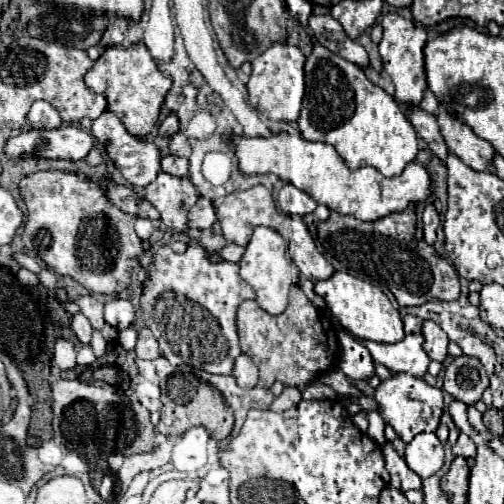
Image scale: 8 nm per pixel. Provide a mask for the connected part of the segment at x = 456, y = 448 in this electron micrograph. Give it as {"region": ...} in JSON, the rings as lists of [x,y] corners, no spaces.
{"region":[[[460,432],[460,438],[458,438],[458,442],[452,446],[452,452],[454,452],[454,456],[470,458],[470,456],[476,456],[476,446],[474,446],[474,442],[472,442],[466,434]]]}

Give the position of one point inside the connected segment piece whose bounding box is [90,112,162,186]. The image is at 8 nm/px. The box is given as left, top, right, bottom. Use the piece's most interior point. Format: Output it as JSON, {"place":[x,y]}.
{"place":[139,161]}

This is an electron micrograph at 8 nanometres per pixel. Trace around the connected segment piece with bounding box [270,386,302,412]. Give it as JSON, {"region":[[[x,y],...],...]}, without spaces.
{"region":[[[288,386],[288,388],[270,404],[270,410],[274,410],[274,412],[284,412],[284,410],[296,406],[300,400],[302,400],[302,398],[300,398],[300,390]]]}

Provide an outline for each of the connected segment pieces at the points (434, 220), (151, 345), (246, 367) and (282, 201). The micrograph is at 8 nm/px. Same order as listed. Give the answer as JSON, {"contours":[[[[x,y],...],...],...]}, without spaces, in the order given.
{"contours":[[[[432,204],[426,206],[422,214],[422,230],[424,230],[424,240],[436,240],[436,230],[440,226],[440,214]]],[[[142,328],[142,330],[138,332],[138,342],[136,342],[136,348],[134,348],[134,350],[136,350],[138,358],[142,358],[142,360],[154,360],[154,358],[160,356],[158,342],[156,342],[156,338],[150,334],[148,328]]],[[[242,354],[234,362],[234,378],[240,388],[246,388],[246,390],[256,388],[258,380],[260,380],[258,366],[254,366],[254,362],[250,358],[246,358],[246,354]]],[[[284,182],[278,186],[278,206],[282,212],[286,214],[298,214],[298,216],[306,216],[312,214],[316,210],[316,200],[306,194],[304,190],[298,190],[296,186],[292,186],[290,182]]]]}

